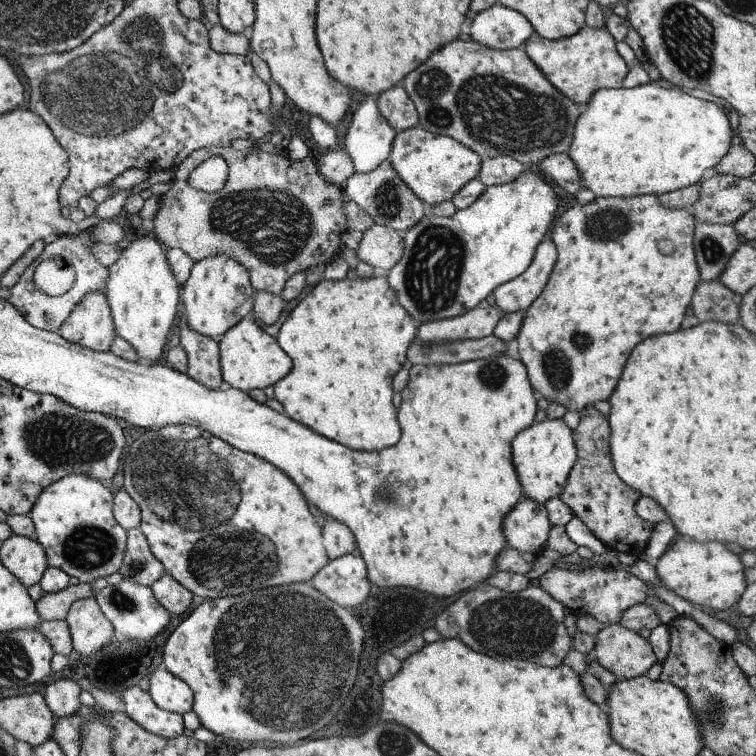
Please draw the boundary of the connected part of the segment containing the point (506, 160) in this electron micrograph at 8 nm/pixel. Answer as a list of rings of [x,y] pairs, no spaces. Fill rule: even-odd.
[[[498,155],[481,162],[478,178],[486,187],[512,182],[525,167],[519,160],[508,155]]]

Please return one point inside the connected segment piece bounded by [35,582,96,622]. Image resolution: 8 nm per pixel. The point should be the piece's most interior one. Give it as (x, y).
(52, 606)

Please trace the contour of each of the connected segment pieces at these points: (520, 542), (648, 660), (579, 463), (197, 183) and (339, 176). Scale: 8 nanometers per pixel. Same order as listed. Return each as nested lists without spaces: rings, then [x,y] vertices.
[[[524,496],[504,517],[503,532],[508,547],[536,555],[545,546],[552,527],[545,505]]]
[[[619,624],[605,625],[596,636],[594,652],[596,660],[618,680],[646,675],[657,662],[648,640]]]
[[[594,406],[580,412],[580,422],[573,430],[577,448],[576,464],[570,471],[567,483],[559,496],[578,517],[601,540],[608,549],[624,554],[642,554],[652,534],[653,524],[638,516],[636,501],[641,492],[629,487],[613,467],[610,452],[609,420]]]
[[[210,157],[191,169],[190,185],[205,193],[219,191],[224,188],[228,175],[227,162],[222,157]]]
[[[340,146],[326,152],[316,161],[319,171],[329,183],[343,187],[349,176],[355,173],[355,166],[348,151]]]

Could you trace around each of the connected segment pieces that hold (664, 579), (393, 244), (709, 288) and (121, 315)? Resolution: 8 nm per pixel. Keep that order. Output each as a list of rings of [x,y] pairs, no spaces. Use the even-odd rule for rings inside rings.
[[[679,539],[654,563],[658,580],[684,600],[699,608],[726,610],[741,597],[747,582],[745,567],[739,555],[726,549],[725,543],[710,541],[701,543],[694,540]]]
[[[376,223],[364,232],[356,251],[360,261],[367,262],[379,272],[385,273],[399,261],[403,244],[403,234],[395,228]]]
[[[720,280],[700,281],[694,291],[691,308],[699,322],[740,322],[742,296],[733,293]]]
[[[152,234],[140,235],[109,268],[105,294],[110,305],[116,334],[124,337],[137,350],[140,360],[152,363],[162,354],[174,318],[178,314],[180,290],[175,274],[168,266],[162,243]]]

